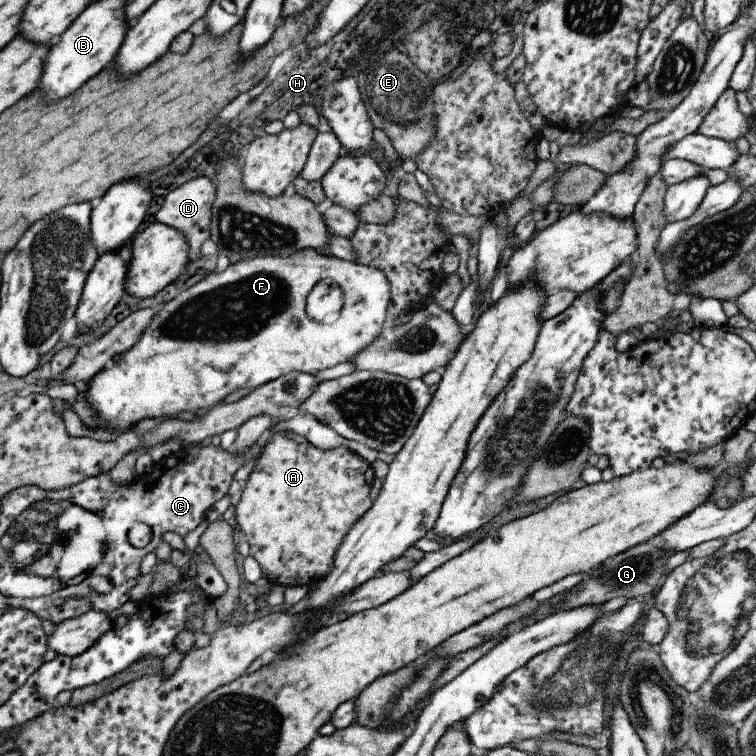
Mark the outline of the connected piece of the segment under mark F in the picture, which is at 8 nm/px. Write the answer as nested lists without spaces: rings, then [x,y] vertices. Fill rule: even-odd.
[[[303,249],[297,251],[294,255],[286,257],[267,254],[265,256],[252,256],[251,258],[240,260],[237,264],[227,265],[227,268],[223,272],[209,273],[204,279],[201,279],[176,297],[163,303],[161,308],[155,313],[152,321],[148,323],[147,328],[144,328],[139,340],[128,351],[121,353],[119,355],[120,358],[115,363],[107,364],[105,368],[101,369],[87,381],[89,386],[83,401],[93,407],[99,418],[105,420],[105,430],[119,434],[129,429],[131,424],[139,422],[141,418],[169,416],[169,414],[177,414],[181,410],[194,412],[197,408],[207,408],[207,406],[212,406],[222,401],[227,394],[234,390],[241,390],[241,388],[256,389],[262,384],[275,380],[277,377],[291,371],[311,375],[323,368],[331,368],[339,364],[339,362],[351,361],[353,357],[362,351],[362,348],[367,347],[373,339],[376,339],[377,335],[380,335],[380,332],[388,323],[386,321],[386,312],[390,303],[389,293],[389,281],[380,270],[373,267],[366,267],[365,265],[357,265],[351,261],[344,261],[331,254],[324,255],[315,249]],[[321,280],[334,282],[340,288],[342,294],[342,307],[339,311],[338,319],[328,325],[311,320],[304,311],[306,296],[313,286],[321,282]]]

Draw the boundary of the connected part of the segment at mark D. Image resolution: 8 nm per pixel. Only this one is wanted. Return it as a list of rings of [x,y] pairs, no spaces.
[[[207,177],[189,180],[167,193],[155,213],[155,222],[166,224],[185,235],[188,244],[188,262],[201,257],[199,247],[210,238],[210,210],[214,199],[214,187]]]

